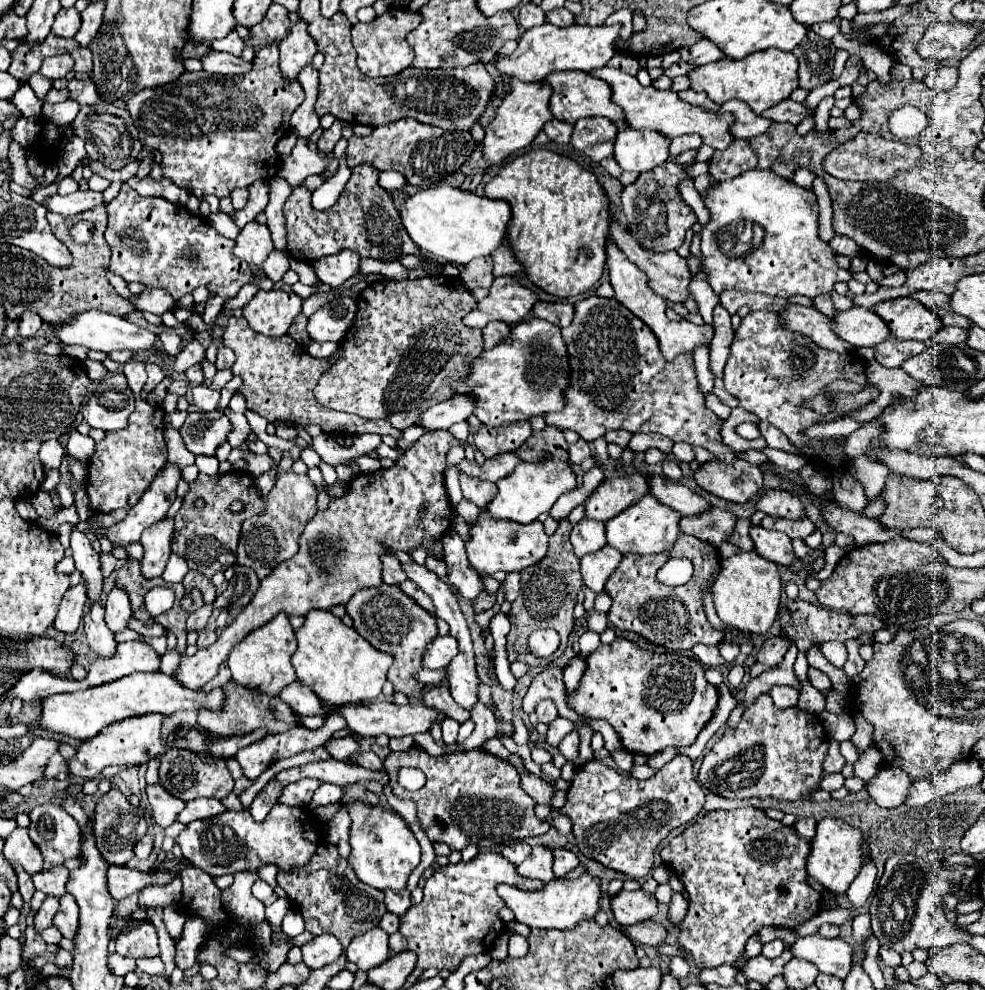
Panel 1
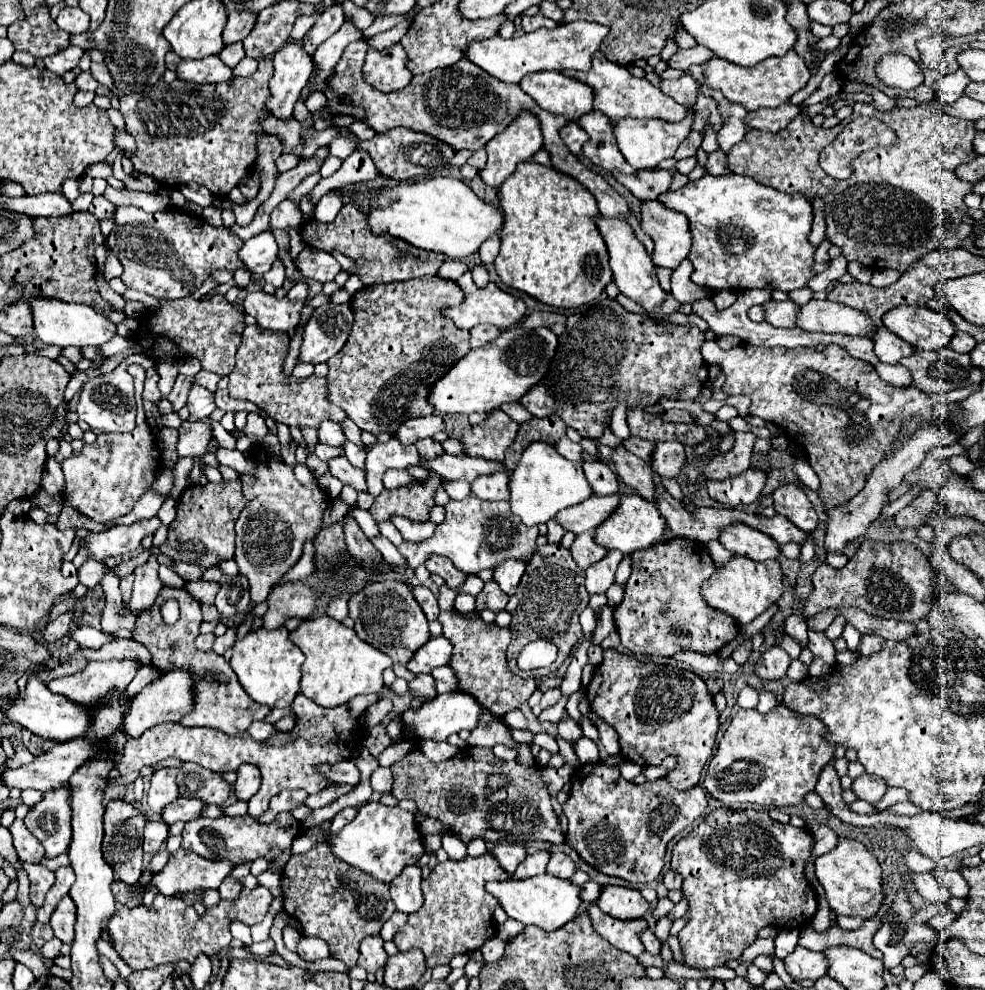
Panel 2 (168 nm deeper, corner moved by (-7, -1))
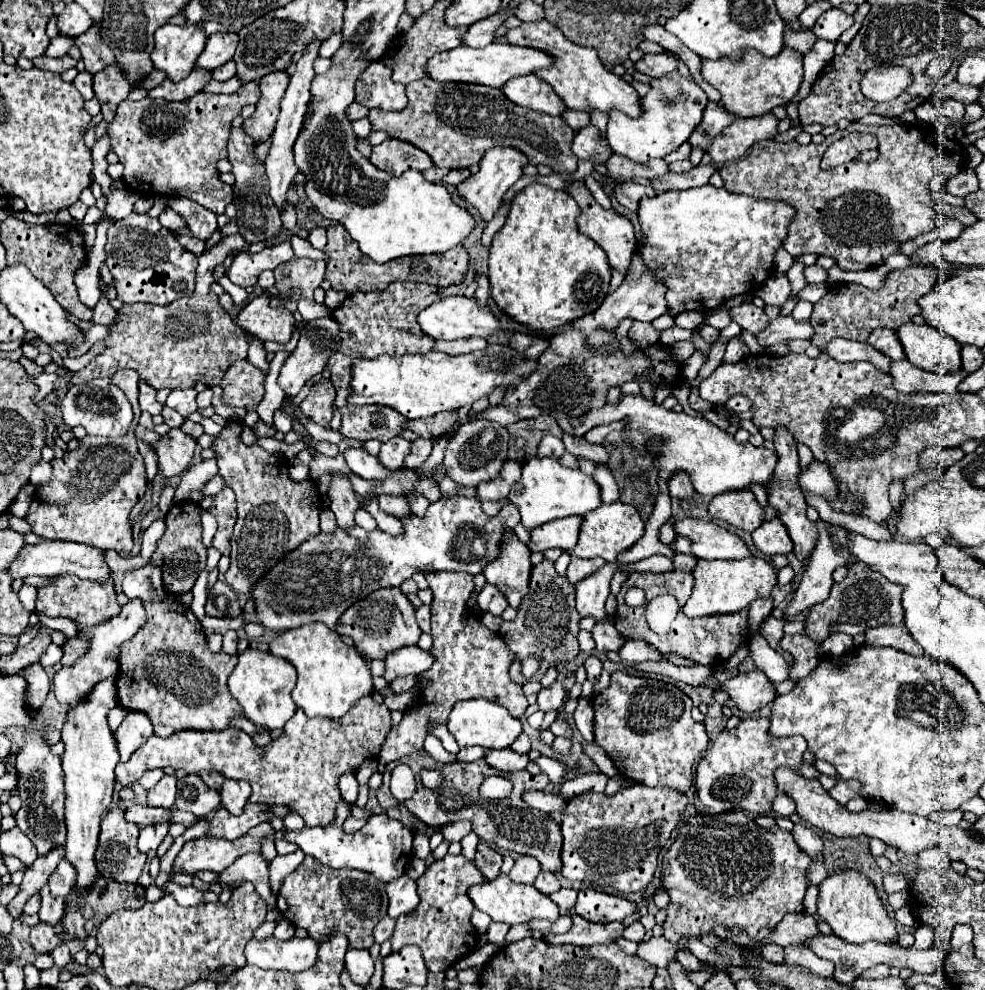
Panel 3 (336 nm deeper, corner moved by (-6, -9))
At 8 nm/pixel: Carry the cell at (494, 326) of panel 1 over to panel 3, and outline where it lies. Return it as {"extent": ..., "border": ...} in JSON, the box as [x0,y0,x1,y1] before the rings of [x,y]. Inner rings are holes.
{"extent":[434,339,486,355],"border":[[[456,339],[456,341],[436,341],[434,351],[442,351],[448,355],[462,355],[472,353],[476,349],[486,349],[486,339]]]}

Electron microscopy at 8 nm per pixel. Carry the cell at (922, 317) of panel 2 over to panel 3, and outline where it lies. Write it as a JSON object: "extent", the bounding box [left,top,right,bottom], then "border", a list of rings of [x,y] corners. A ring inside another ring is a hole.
{"extent":[896,323,962,375],"border":[[[904,323],[896,333],[904,347],[906,359],[912,365],[936,375],[954,373],[962,367],[960,343],[952,341],[946,333],[932,329],[932,325]]]}

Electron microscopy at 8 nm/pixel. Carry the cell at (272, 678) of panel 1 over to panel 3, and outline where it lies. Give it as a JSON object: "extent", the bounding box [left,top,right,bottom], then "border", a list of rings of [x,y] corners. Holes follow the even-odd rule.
{"extent":[228,649,296,731],"border":[[[248,649],[242,655],[238,655],[238,665],[228,677],[228,689],[232,697],[240,703],[244,717],[268,731],[282,729],[284,723],[294,715],[296,705],[290,697],[294,685],[296,685],[296,669],[288,665],[288,661],[258,649]]]}

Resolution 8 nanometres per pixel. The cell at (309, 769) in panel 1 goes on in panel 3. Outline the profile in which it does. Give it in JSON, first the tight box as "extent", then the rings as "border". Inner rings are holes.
{"extent":[340,773,358,803],"border":[[[344,773],[340,777],[340,795],[348,803],[356,801],[356,797],[358,797],[358,781],[356,781],[354,773]]]}

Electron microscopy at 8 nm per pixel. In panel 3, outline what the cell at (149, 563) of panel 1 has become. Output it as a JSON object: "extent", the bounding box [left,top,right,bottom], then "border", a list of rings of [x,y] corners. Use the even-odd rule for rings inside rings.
{"extent":[52,601,146,711],"border":[[[130,601],[128,605],[122,607],[118,617],[112,617],[112,619],[96,625],[96,629],[92,631],[92,635],[88,639],[88,651],[82,657],[78,657],[74,665],[70,665],[68,669],[56,671],[52,687],[54,687],[54,695],[56,695],[58,703],[64,705],[66,711],[72,709],[72,705],[76,705],[76,701],[80,701],[80,697],[84,697],[84,693],[90,693],[92,685],[104,681],[104,677],[112,677],[118,673],[116,657],[120,653],[120,645],[136,635],[136,631],[144,625],[144,617],[146,617],[146,611],[142,609],[142,603]]]}

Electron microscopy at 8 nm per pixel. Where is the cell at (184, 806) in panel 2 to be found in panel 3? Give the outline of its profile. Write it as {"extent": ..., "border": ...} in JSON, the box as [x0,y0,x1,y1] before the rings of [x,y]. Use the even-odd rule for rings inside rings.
{"extent":[124,805,170,825],"border":[[[132,805],[124,811],[124,817],[128,823],[136,825],[156,825],[170,821],[170,811],[168,809],[156,809],[156,807],[142,807],[142,805]]]}

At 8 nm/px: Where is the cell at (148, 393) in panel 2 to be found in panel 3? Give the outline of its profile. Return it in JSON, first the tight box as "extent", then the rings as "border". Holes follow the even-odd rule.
{"extent":[138,381,164,415],"border":[[[140,381],[140,397],[138,399],[140,399],[140,409],[142,411],[148,411],[150,415],[160,415],[162,413],[164,405],[156,401],[156,391],[144,381]]]}

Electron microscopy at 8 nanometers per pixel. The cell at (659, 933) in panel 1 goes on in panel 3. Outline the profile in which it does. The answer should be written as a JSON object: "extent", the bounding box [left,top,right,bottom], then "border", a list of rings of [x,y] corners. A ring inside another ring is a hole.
{"extent":[544,915,624,947],"border":[[[572,915],[572,927],[562,933],[562,935],[554,935],[554,933],[544,933],[544,941],[548,941],[550,945],[558,945],[558,943],[572,943],[572,945],[582,945],[582,947],[590,947],[590,945],[598,945],[598,943],[612,943],[622,935],[624,925],[622,923],[590,923],[584,921],[578,915]]]}

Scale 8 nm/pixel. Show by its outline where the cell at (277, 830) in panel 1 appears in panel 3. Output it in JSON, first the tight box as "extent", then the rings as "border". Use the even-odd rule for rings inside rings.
{"extent":[172,823,274,875],"border":[[[260,823],[248,831],[246,837],[238,837],[236,841],[208,837],[186,841],[174,859],[172,871],[186,875],[196,875],[200,871],[224,871],[244,853],[260,853],[260,839],[270,835],[274,835],[270,823]]]}

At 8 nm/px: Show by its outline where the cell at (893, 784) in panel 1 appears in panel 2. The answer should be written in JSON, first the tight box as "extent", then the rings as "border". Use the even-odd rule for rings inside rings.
{"extent":[851,773,887,805],"border":[[[863,773],[861,777],[857,777],[857,779],[853,781],[853,787],[851,787],[851,789],[855,791],[855,795],[857,795],[859,799],[869,801],[871,805],[877,805],[877,803],[883,799],[883,795],[887,793],[885,779],[873,777],[873,775],[869,775],[869,773]]]}

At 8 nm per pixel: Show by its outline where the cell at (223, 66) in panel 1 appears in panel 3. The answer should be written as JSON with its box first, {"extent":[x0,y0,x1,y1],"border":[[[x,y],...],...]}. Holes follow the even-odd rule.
{"extent":[148,69,210,101],"border":[[[194,69],[186,79],[172,83],[172,81],[162,81],[158,87],[148,91],[148,97],[152,99],[166,99],[166,101],[184,101],[192,97],[194,93],[200,93],[202,87],[210,81],[210,71],[204,69]]]}

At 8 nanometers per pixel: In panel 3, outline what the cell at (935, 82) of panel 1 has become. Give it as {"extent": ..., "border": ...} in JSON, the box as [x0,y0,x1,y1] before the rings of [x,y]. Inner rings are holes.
{"extent":[940,99,964,121],"border":[[[948,99],[942,107],[940,107],[940,113],[948,119],[954,119],[954,121],[960,121],[964,117],[964,105],[954,101],[954,99]]]}

